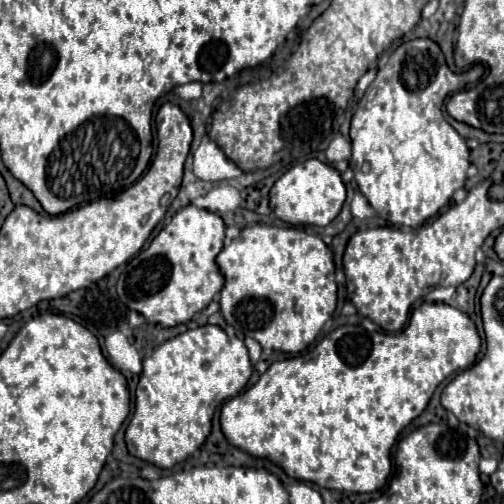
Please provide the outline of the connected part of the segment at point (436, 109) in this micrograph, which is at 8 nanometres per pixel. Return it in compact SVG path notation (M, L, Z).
M417 38L417 40L409 40L405 44L401 44L387 60L385 66L379 68L377 72L377 78L373 80L368 89L366 90L364 96L359 102L357 112L353 114L353 120L351 120L351 144L353 144L353 156L349 160L349 166L351 170L355 172L355 182L359 186L359 190L363 192L363 196L369 200L369 204L375 208L375 212L385 218L387 222L391 224L399 224L399 226L411 226L411 228L417 228L423 224L425 218L431 218L435 216L453 196L453 192L457 188L463 188L465 186L465 180L467 180L467 168L469 168L469 148L465 144L465 140L455 132L455 128L445 120L443 116L443 102L449 94L453 92L459 92L463 90L463 80L449 70L447 62L445 62L445 56L441 52L441 48L429 40L429 38Z

